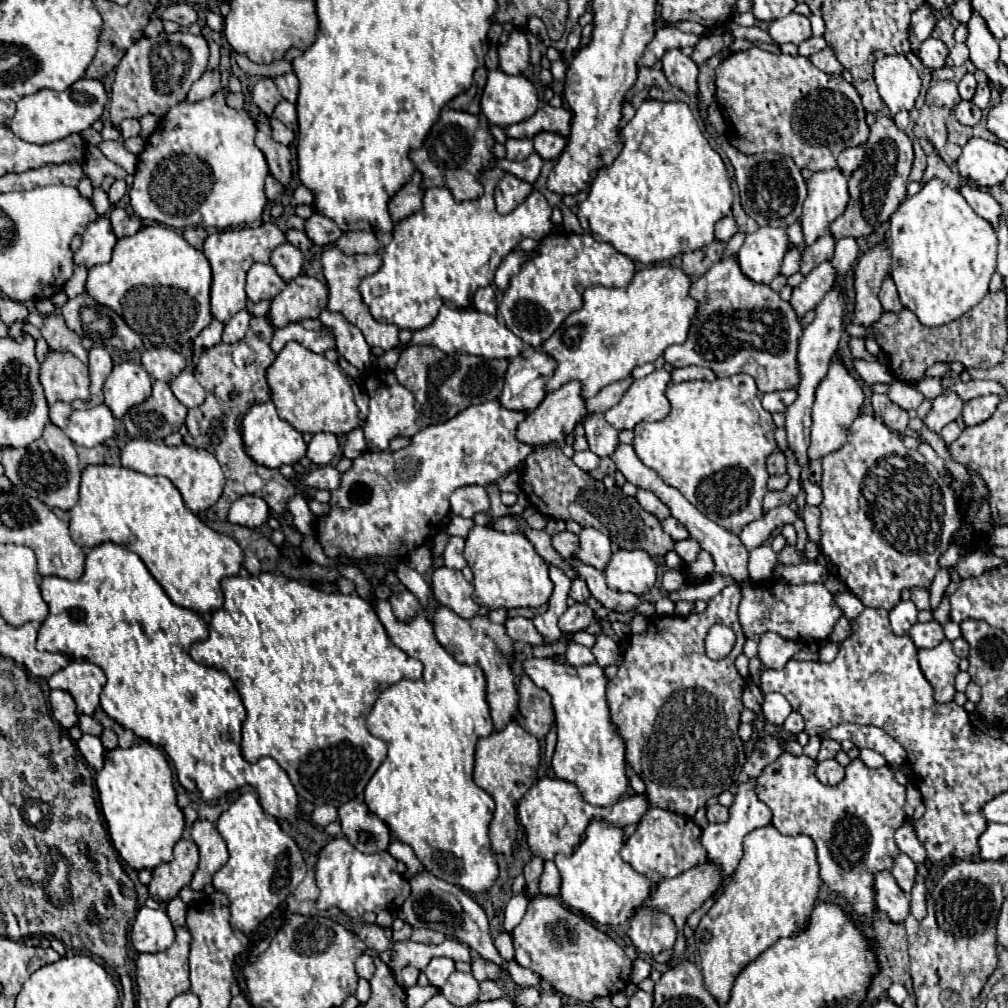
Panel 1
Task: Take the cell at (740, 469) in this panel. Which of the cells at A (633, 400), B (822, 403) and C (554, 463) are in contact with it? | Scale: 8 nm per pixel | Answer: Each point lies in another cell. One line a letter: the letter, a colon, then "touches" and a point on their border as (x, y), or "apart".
A: touches (663, 417)
B: apart
C: apart

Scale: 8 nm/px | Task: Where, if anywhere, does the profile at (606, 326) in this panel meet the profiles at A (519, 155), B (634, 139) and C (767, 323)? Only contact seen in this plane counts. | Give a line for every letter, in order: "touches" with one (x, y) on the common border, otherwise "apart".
A: apart
B: touches (653, 264)
C: touches (690, 322)

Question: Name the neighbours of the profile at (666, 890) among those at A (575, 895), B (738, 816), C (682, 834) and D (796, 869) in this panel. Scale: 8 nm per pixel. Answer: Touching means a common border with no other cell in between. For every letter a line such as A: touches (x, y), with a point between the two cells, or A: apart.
A: touches (646, 898)
B: touches (717, 868)
C: touches (678, 874)
D: touches (720, 888)

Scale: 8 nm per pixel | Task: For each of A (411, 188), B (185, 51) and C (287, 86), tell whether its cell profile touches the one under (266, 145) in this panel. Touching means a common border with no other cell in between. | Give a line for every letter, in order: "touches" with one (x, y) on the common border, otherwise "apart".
A: apart
B: apart
C: apart

